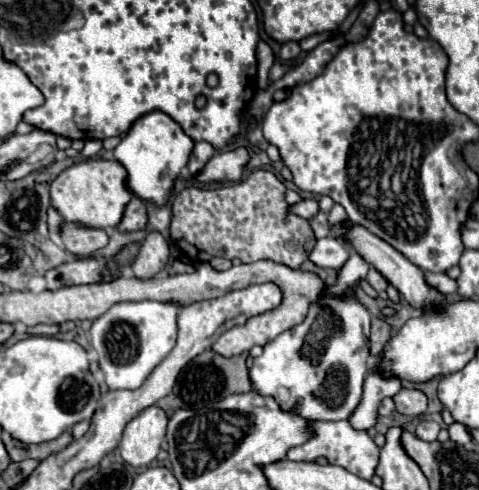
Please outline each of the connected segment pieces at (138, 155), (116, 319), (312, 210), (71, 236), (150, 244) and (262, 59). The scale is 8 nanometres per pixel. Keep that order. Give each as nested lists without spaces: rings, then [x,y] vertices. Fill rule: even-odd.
[[[155,110],[133,122],[129,132],[123,136],[121,144],[113,150],[113,156],[125,166],[127,170],[125,184],[133,196],[155,206],[165,206],[173,194],[181,170],[189,162],[193,144],[195,142],[183,132],[183,128],[171,116]]]
[[[119,302],[103,316],[93,320],[91,346],[99,354],[99,366],[109,390],[139,388],[151,370],[171,352],[177,338],[177,304],[175,302]]]
[[[303,198],[301,202],[291,204],[289,212],[295,214],[295,216],[301,216],[301,218],[311,218],[311,216],[315,216],[319,212],[319,204],[317,204],[315,198]]]
[[[69,222],[61,224],[61,242],[63,242],[63,246],[79,258],[93,256],[97,250],[107,246],[107,240],[109,238],[107,238],[105,230],[85,228],[83,224],[69,224]]]
[[[147,232],[139,246],[139,254],[133,260],[133,274],[137,278],[157,276],[169,260],[169,244],[159,232]]]
[[[259,42],[259,46],[257,46],[257,86],[261,90],[265,90],[269,86],[267,74],[269,74],[271,66],[273,66],[273,52],[265,42]]]

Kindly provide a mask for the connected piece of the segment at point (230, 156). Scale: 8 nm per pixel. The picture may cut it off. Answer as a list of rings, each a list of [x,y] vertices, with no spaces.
[[[243,146],[229,148],[225,152],[215,154],[207,162],[203,172],[197,176],[197,180],[201,180],[201,182],[239,182],[249,160],[251,160],[251,156],[249,156],[247,148],[243,148]]]

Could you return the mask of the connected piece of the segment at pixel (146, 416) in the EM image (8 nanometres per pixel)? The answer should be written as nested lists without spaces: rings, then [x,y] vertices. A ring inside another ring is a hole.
[[[149,406],[141,410],[123,430],[119,442],[119,452],[123,460],[135,468],[147,466],[157,458],[161,442],[165,438],[167,414],[159,406]]]

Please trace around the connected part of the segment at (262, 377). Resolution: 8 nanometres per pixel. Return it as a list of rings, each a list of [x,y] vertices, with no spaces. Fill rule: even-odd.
[[[351,250],[337,278],[327,284],[321,296],[309,306],[305,320],[263,346],[263,354],[253,360],[249,374],[259,394],[273,396],[281,408],[297,412],[297,416],[305,416],[305,420],[349,420],[363,396],[369,358],[371,314],[353,294],[353,288],[359,286],[367,272],[369,264]]]

